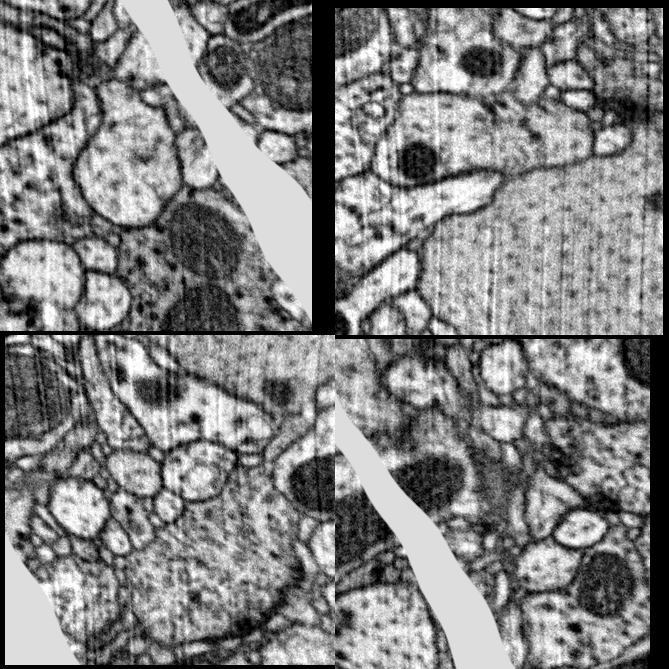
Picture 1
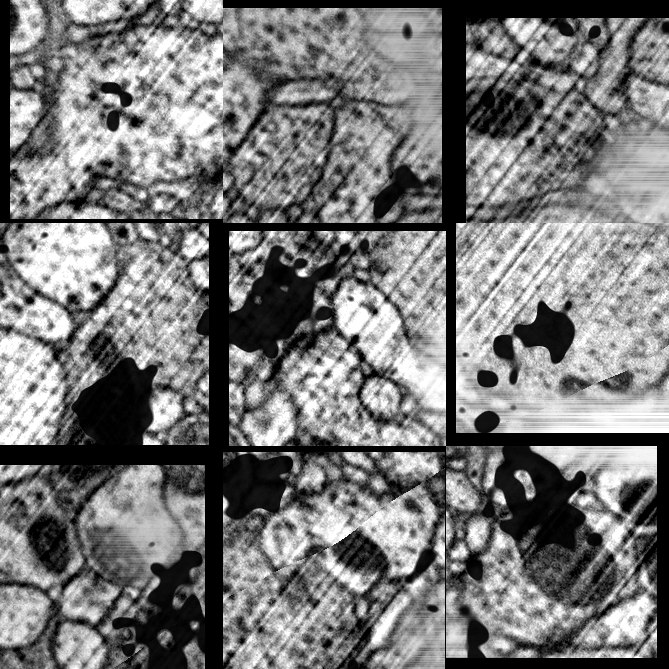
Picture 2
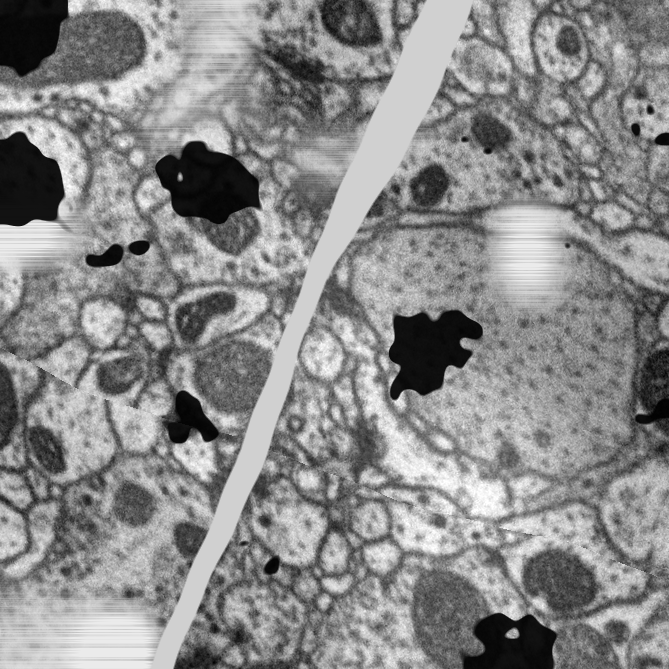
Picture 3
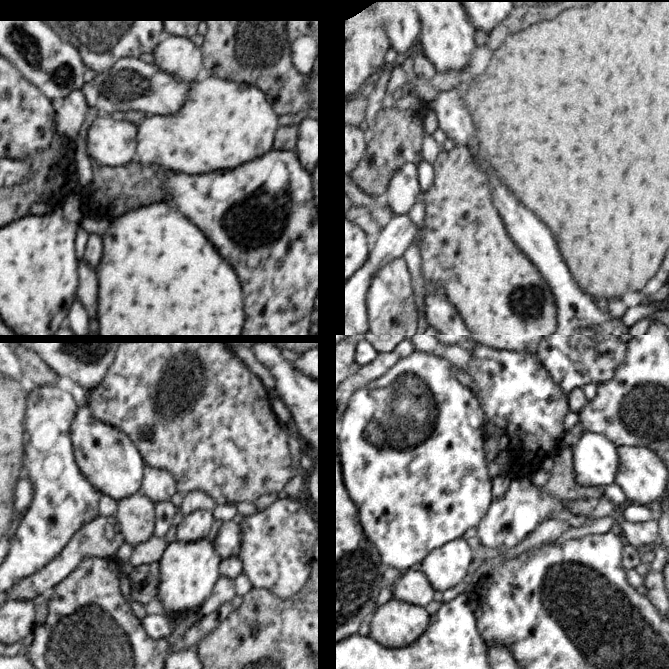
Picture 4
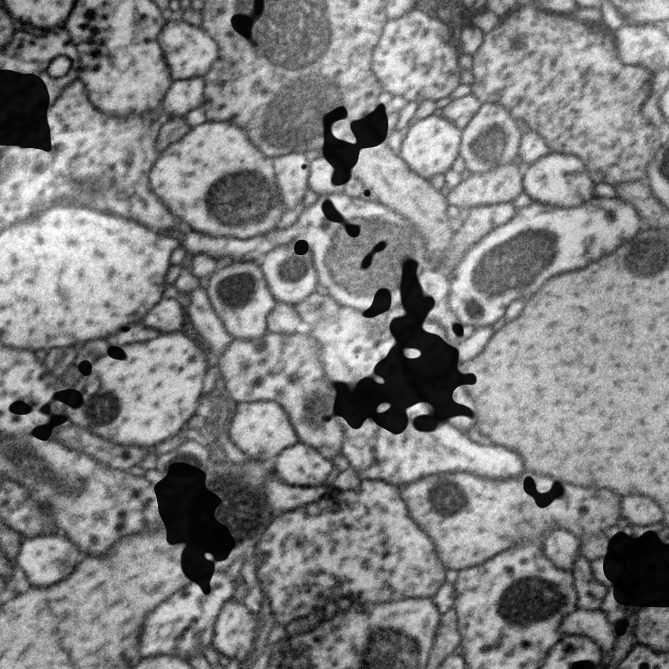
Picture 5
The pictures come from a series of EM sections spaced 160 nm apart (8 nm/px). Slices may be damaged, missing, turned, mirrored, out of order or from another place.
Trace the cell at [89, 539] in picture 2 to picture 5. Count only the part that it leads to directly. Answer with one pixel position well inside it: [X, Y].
[220, 185]

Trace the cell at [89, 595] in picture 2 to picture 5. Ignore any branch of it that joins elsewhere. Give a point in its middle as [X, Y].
[185, 94]

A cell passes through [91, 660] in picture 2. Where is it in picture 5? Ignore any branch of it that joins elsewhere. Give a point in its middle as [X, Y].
[190, 52]

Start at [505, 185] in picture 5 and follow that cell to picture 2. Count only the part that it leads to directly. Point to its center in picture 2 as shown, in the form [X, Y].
[452, 487]

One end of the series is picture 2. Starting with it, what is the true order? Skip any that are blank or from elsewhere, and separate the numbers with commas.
2, 3, 4, 1, 5

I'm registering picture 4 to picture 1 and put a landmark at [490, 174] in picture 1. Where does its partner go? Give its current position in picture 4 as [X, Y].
[522, 241]

